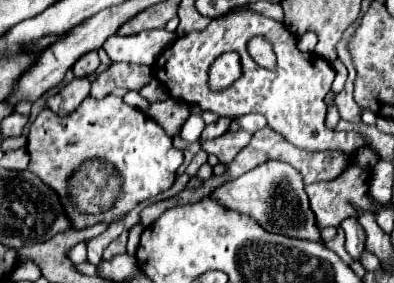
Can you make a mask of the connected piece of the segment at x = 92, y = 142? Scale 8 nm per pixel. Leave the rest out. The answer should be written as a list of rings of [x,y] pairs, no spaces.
[[[106,95],[104,99],[86,97],[80,107],[66,117],[54,115],[50,109],[44,109],[30,127],[26,149],[30,151],[28,171],[38,175],[46,185],[62,195],[62,201],[64,197],[70,197],[68,181],[74,171],[78,171],[80,165],[90,163],[92,159],[110,163],[122,177],[120,193],[116,195],[110,209],[86,215],[80,213],[74,203],[68,205],[66,211],[74,223],[72,227],[86,227],[100,221],[114,223],[122,219],[140,201],[166,191],[174,183],[176,169],[182,163],[182,151],[172,147],[172,139],[166,135],[166,131],[152,117],[144,115],[136,107],[126,105],[124,99],[116,95]]]

